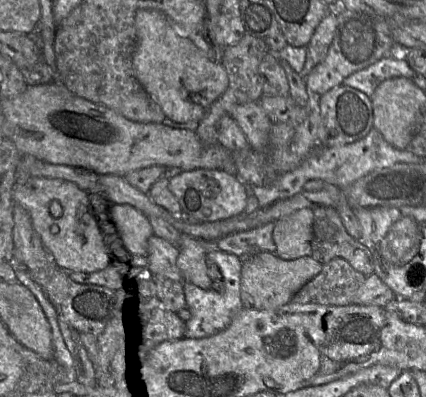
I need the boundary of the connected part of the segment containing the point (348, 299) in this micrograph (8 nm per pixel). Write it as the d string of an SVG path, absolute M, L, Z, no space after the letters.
M342 257L325 263L322 270L307 282L291 299L293 303L348 305L356 303L358 290L367 276L355 270Z

